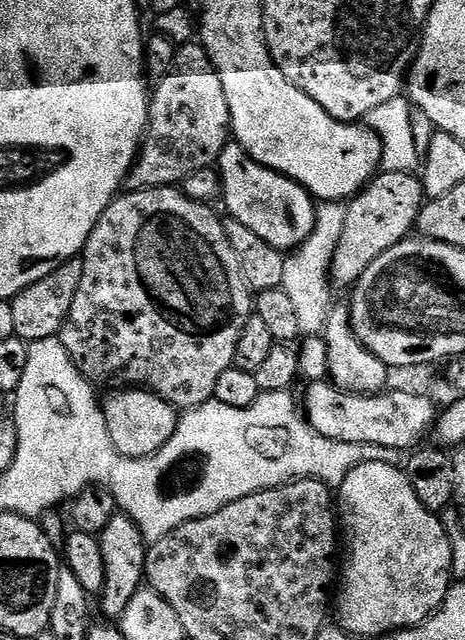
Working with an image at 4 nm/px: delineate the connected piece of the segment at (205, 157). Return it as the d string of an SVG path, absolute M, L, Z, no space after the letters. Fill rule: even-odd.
M198 41L179 47L174 58L174 70L157 80L153 88L150 100L150 122L146 124L142 146L130 169L130 174L126 177L125 186L130 191L147 191L153 187L181 185L185 179L192 177L192 173L203 171L205 167L214 167L231 135L228 97L224 93L224 85L220 85L220 77L208 53Z

